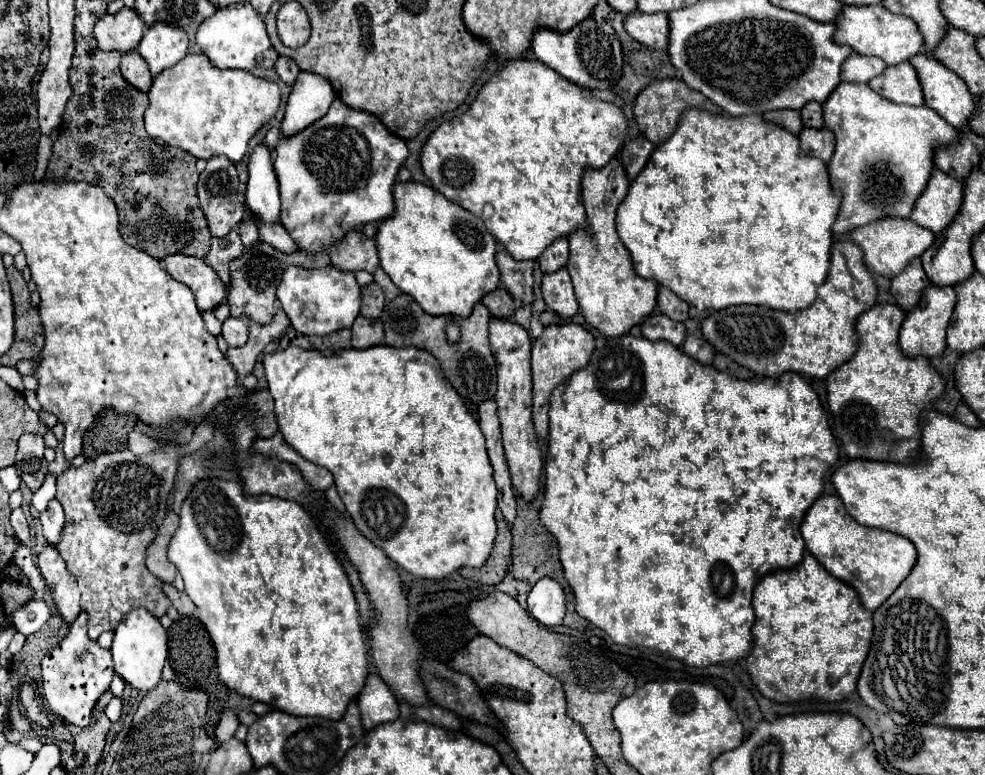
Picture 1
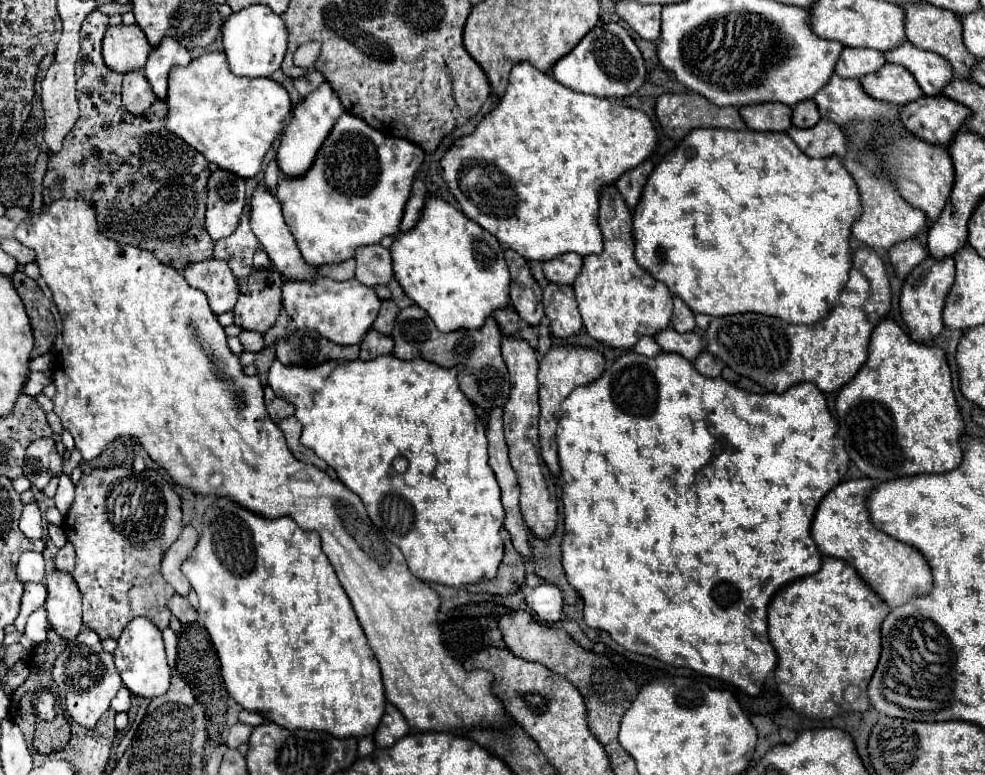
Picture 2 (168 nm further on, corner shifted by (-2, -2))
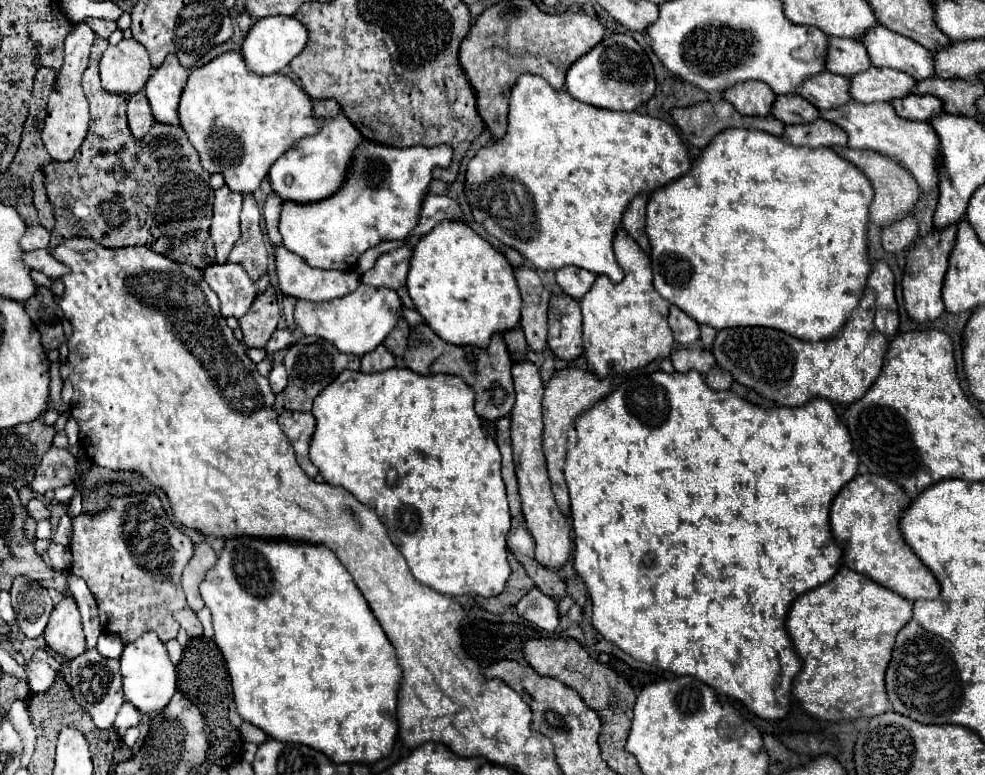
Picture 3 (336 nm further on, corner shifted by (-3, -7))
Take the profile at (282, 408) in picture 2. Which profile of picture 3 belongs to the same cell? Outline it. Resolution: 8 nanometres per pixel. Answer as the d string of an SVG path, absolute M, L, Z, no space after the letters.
M303 336L297 344L287 348L283 364L285 364L287 374L289 374L289 384L281 394L277 394L277 400L275 400L277 412L283 412L283 410L311 412L315 396L319 396L319 392L327 384L331 384L331 380L335 380L335 376L339 376L343 370L355 370L357 372L361 366L359 356L343 354L331 342L327 342L319 336Z

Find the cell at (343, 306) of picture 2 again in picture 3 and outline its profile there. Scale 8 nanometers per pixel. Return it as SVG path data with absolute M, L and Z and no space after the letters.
M359 284L355 292L349 296L341 296L337 300L325 302L307 302L297 300L295 306L295 324L303 334L313 334L329 340L339 348L339 352L363 356L383 344L389 332L403 318L403 304L395 290L391 288L375 288L367 284Z

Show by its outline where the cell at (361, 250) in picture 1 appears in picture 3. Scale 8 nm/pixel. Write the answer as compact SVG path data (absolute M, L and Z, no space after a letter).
M407 244L393 252L381 254L375 266L361 276L361 282L369 286L385 286L391 290L399 290L407 282L411 256L413 256L413 248Z

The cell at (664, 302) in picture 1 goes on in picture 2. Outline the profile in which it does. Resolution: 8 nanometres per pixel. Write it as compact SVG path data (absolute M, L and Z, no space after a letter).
M674 297L674 313L672 313L672 327L678 331L678 333L686 333L686 331L692 331L696 325L694 325L694 313L690 311L690 307L686 307L686 303L678 297Z

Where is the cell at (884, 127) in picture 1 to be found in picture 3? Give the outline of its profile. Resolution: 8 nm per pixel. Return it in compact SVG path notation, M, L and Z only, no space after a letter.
M827 70L819 72L819 76L813 76L807 80L807 84L799 86L799 96L809 100L819 110L829 110L839 104L845 104L851 100L849 96L849 80L839 74L831 74Z

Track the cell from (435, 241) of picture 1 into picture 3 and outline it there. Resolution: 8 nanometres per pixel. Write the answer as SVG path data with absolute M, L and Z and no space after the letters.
M441 222L419 240L407 290L431 330L453 346L487 348L495 332L517 328L521 320L521 296L511 264L469 224Z

